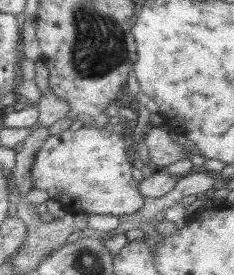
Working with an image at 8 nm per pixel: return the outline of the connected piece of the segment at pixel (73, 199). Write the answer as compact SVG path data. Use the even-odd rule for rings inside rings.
M108 125L49 134L32 159L29 170L31 184L60 204L64 213L130 216L145 200L138 192L137 173L126 149L121 133L112 133Z

